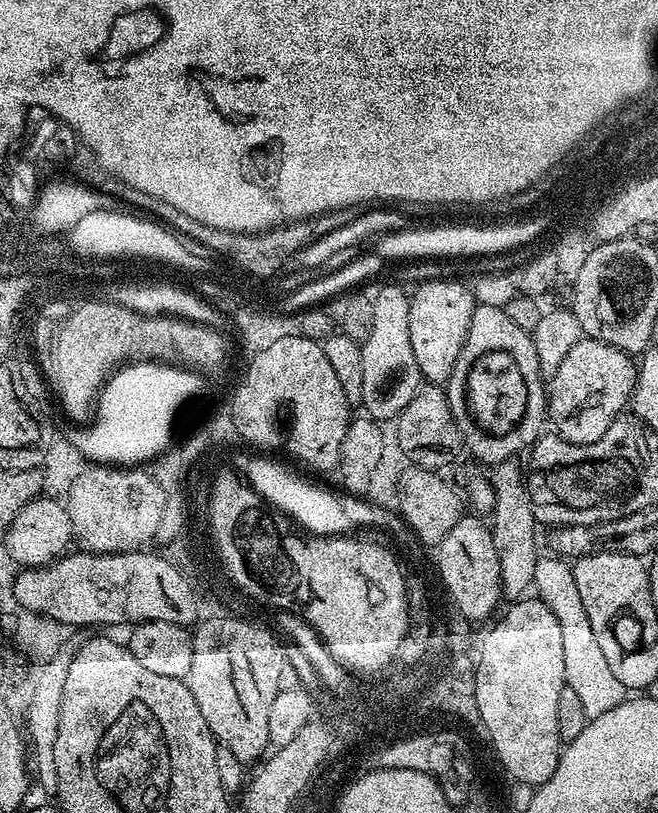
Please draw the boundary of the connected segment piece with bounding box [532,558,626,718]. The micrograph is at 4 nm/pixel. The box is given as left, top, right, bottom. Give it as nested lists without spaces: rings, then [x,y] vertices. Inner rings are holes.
[[[537,559],[532,578],[534,592],[554,614],[554,618],[558,618],[558,626],[562,626],[562,666],[566,687],[574,690],[578,702],[582,702],[582,710],[586,710],[589,718],[606,714],[606,710],[614,710],[614,706],[626,699],[626,690],[622,682],[618,682],[614,670],[610,670],[610,665],[606,663],[606,658],[598,646],[598,638],[594,638],[590,618],[586,618],[586,606],[582,606],[578,586],[574,586],[571,567],[563,559],[555,559]]]

